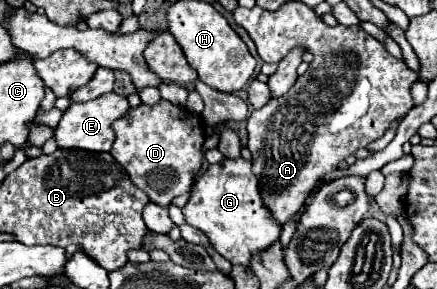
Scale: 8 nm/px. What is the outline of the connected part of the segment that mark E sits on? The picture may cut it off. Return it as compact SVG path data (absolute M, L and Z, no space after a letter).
M108 92L96 100L84 102L84 104L72 104L58 128L54 130L54 138L58 142L60 148L80 148L80 150L88 150L88 152L110 152L112 142L114 142L114 130L112 130L112 122L126 116L130 112L130 104L126 100L126 96L120 96L116 92Z

